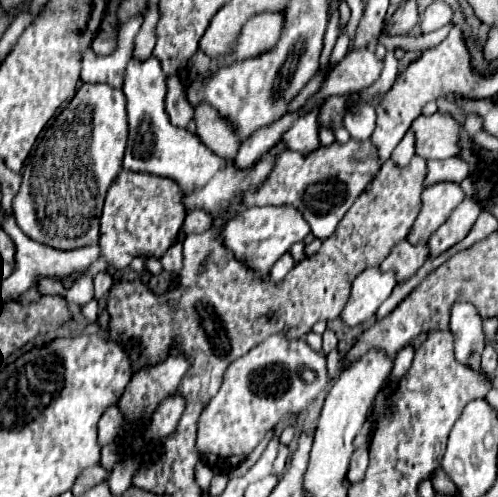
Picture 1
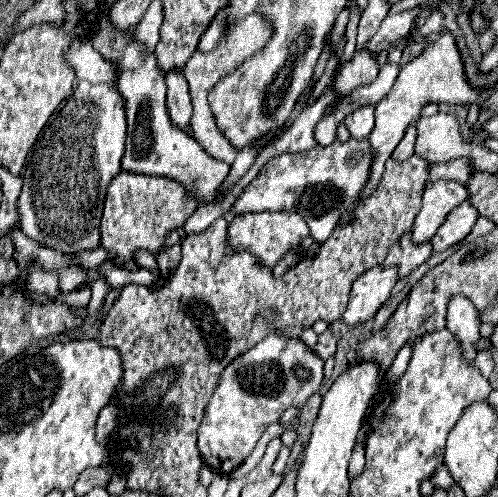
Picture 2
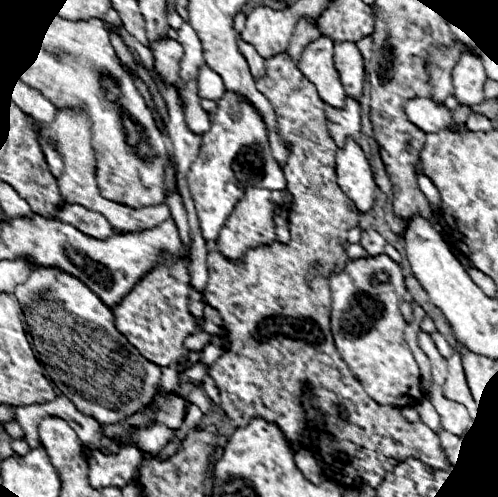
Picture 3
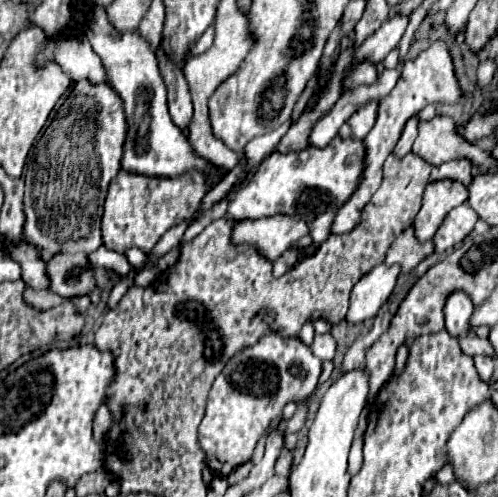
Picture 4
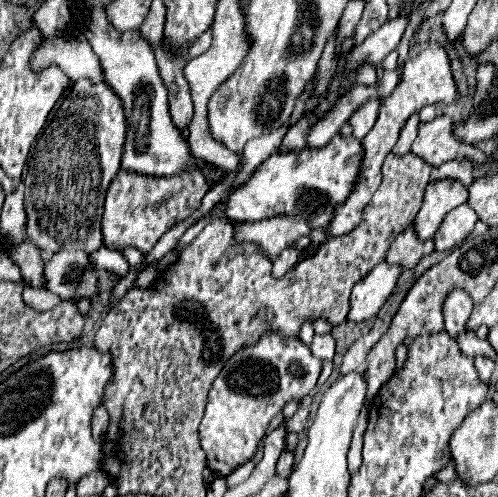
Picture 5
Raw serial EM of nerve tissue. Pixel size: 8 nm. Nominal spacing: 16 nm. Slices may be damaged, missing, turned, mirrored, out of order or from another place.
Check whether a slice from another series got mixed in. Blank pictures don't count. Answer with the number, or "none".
none

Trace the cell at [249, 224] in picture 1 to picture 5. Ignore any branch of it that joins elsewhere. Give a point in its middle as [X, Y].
[277, 234]

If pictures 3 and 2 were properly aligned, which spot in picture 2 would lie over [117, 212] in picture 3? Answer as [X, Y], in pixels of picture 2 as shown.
[203, 120]

